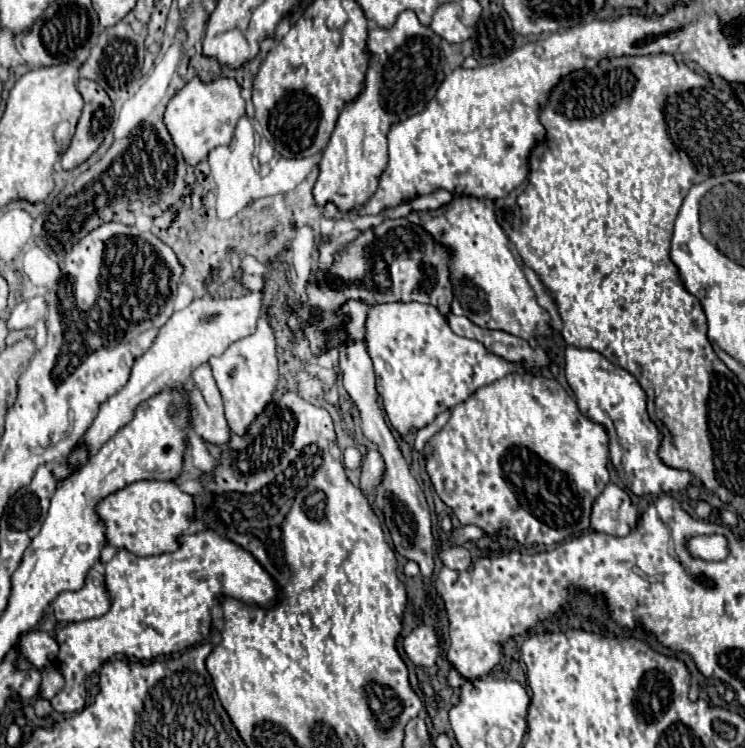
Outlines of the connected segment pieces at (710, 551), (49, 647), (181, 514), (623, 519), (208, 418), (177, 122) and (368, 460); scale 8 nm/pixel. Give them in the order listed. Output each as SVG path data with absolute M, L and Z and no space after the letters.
M718 534L688 538L686 548L694 558L700 558L706 562L724 560L728 556L728 542L724 536L718 536Z
M36 630L36 632L28 632L20 638L16 652L20 656L24 656L32 666L42 670L54 662L56 654L58 654L58 644L50 634Z
M134 482L96 506L96 514L106 526L106 542L116 548L126 548L138 556L174 552L178 536L190 526L194 514L192 496L182 492L174 482Z
M608 484L592 504L590 528L612 536L626 536L636 524L636 518L638 508L632 504L630 496L616 484Z
M202 364L192 372L190 380L184 384L184 392L190 402L192 430L210 444L226 444L230 440L230 430L224 418L220 392L208 364Z
M194 76L182 90L178 90L166 106L164 124L174 140L174 146L182 152L186 164L196 166L206 160L208 152L216 146L230 144L238 118L244 116L244 98L240 96L240 86L234 78L218 76L210 82L200 82Z
M370 450L362 460L362 492L364 494L368 494L372 490L372 486L382 480L382 472L384 472L384 464L378 458L378 452Z

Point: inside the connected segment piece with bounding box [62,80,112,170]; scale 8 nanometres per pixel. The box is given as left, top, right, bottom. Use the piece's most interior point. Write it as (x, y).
(97, 113)

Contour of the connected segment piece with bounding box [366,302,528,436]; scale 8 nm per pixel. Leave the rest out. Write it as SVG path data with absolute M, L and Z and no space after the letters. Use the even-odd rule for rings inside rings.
M420 302L372 306L366 318L366 348L374 362L376 390L382 406L390 424L402 436L432 424L438 414L468 400L480 386L492 384L508 374L528 372L524 364L492 354L478 340L456 336L446 316L434 306Z

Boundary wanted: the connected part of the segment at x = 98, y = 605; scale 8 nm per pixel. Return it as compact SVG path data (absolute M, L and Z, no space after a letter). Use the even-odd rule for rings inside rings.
M90 570L84 588L78 592L62 592L54 602L52 610L58 622L82 622L106 614L110 608L104 576Z

